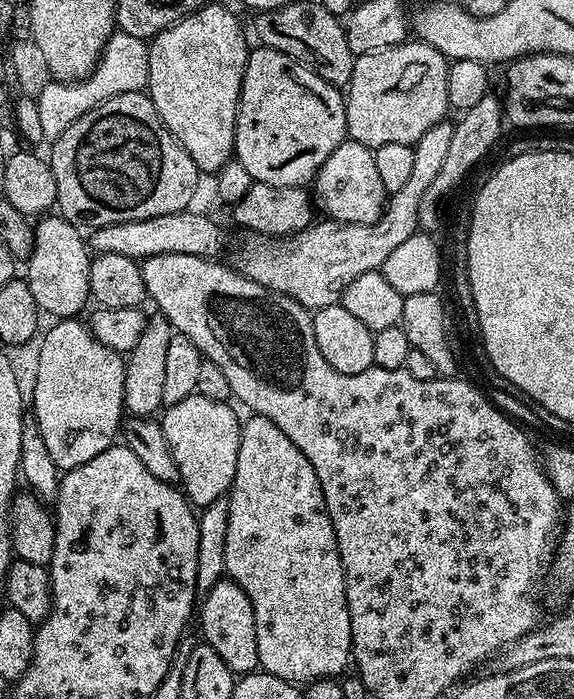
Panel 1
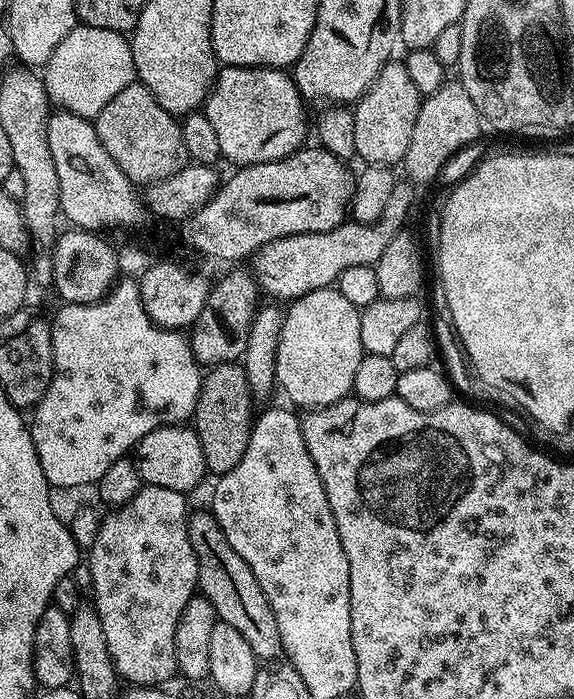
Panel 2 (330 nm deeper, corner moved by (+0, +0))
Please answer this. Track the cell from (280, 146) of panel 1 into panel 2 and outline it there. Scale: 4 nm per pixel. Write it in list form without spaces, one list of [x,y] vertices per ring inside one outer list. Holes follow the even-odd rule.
[[[224,66],[216,73],[202,111],[214,126],[221,157],[243,166],[281,160],[305,147],[304,135],[309,135],[310,124],[300,117],[299,103],[296,82],[287,71],[267,66]]]

